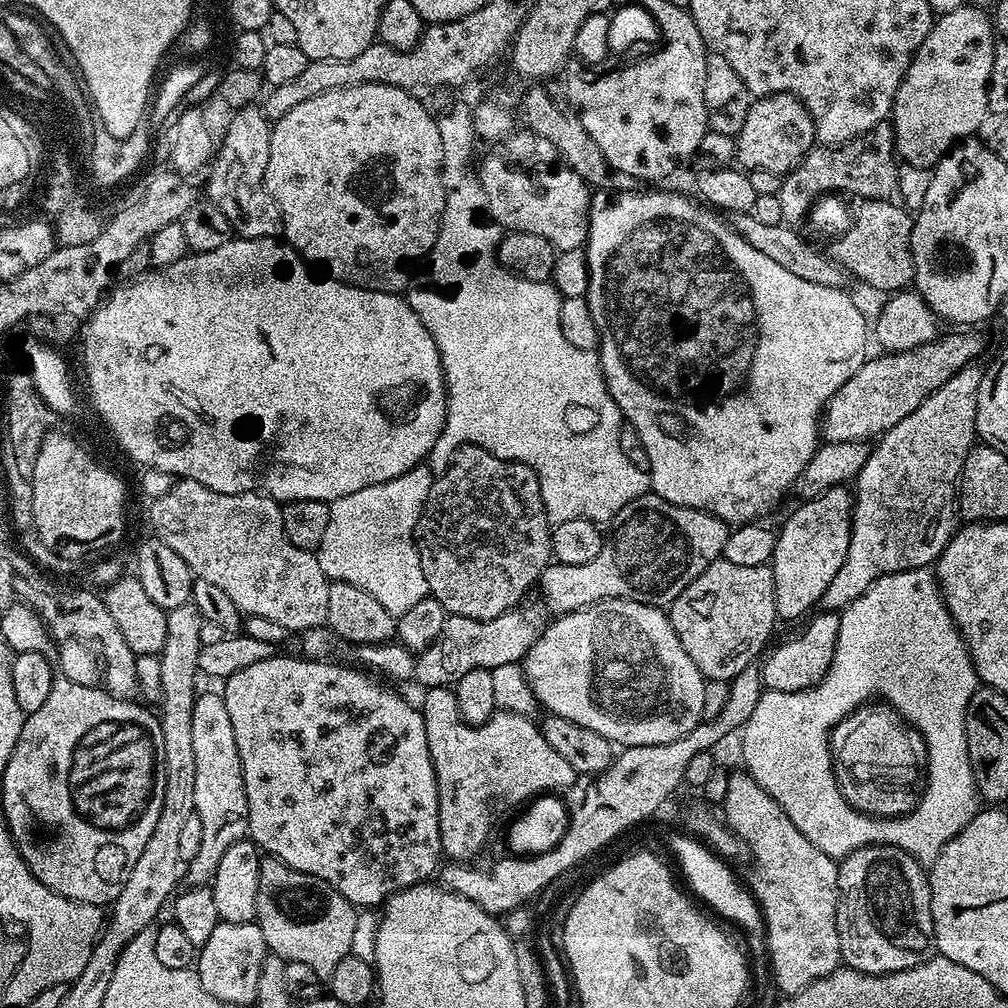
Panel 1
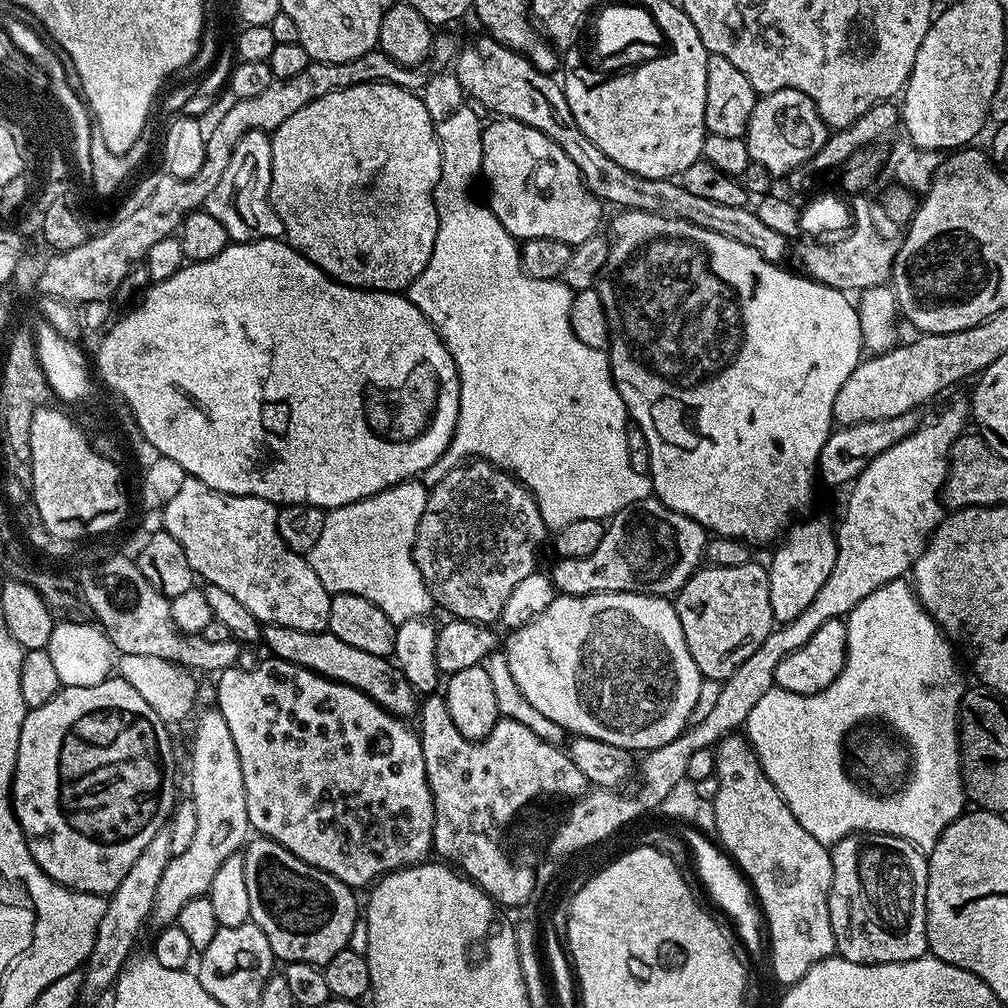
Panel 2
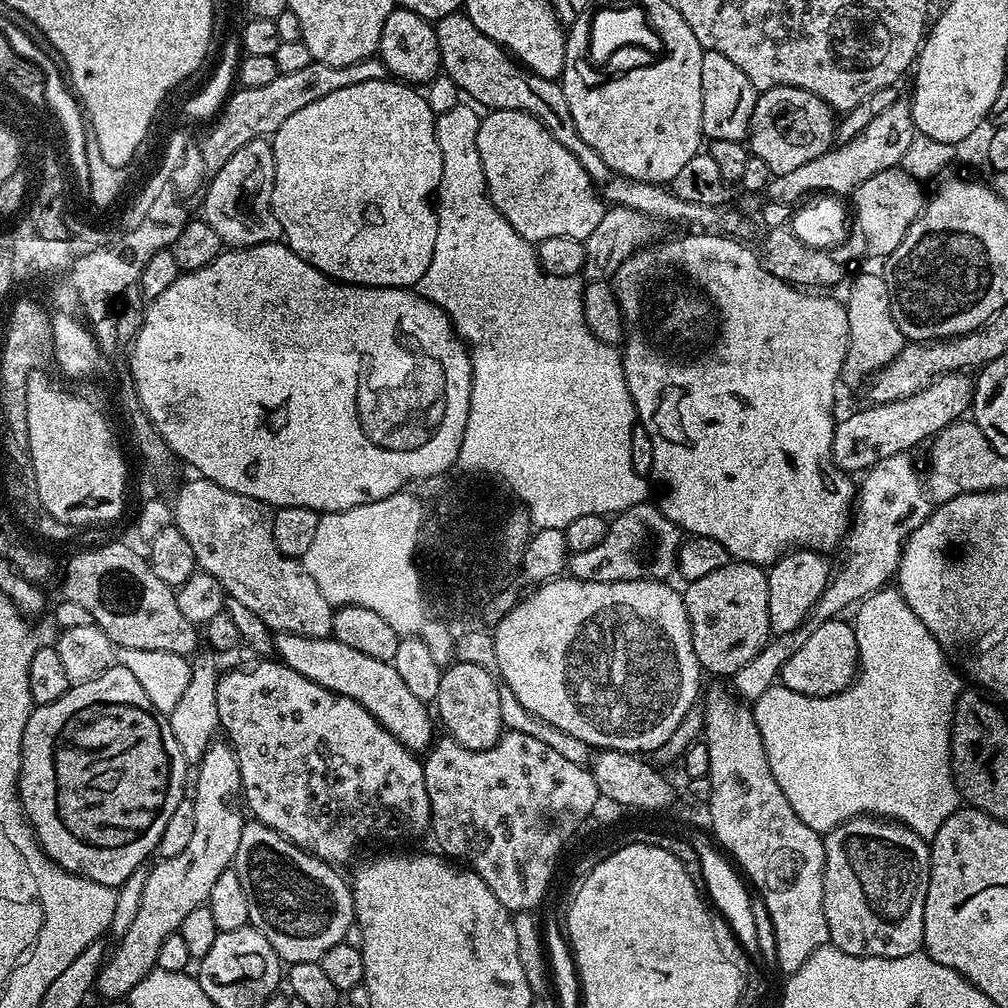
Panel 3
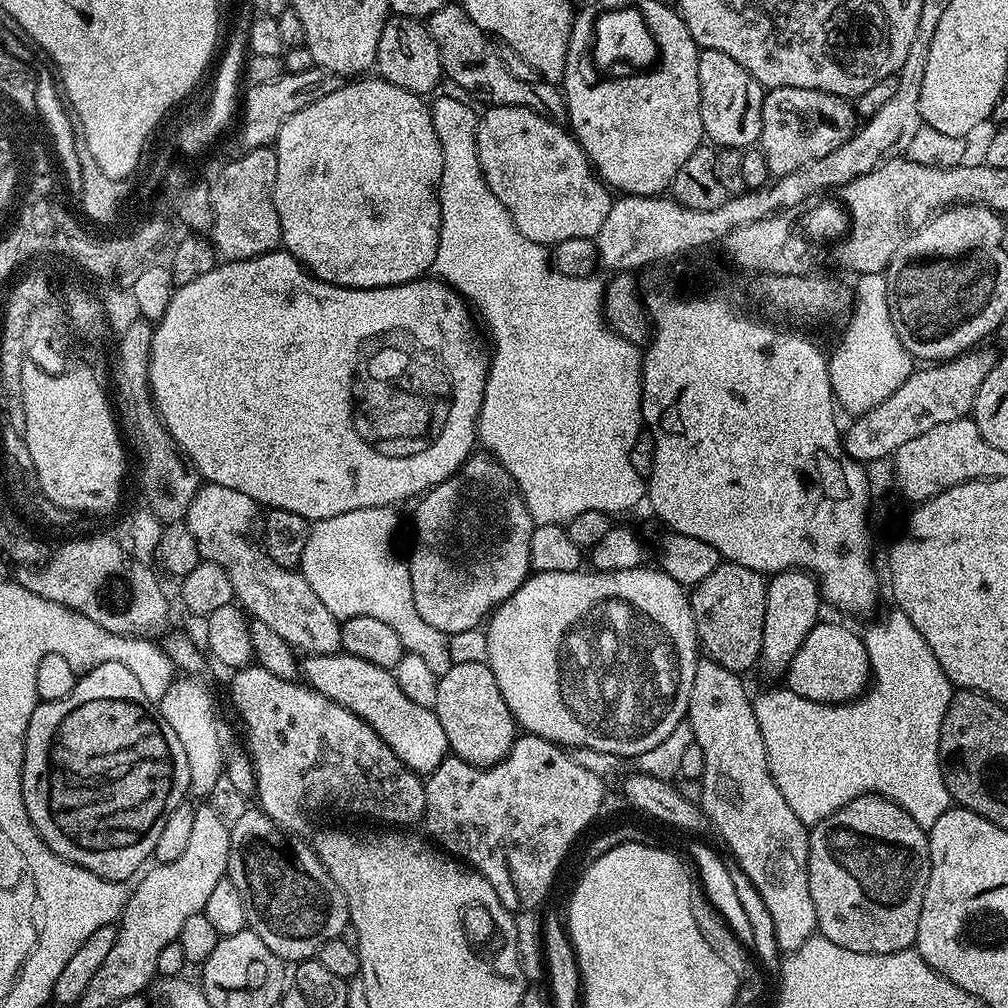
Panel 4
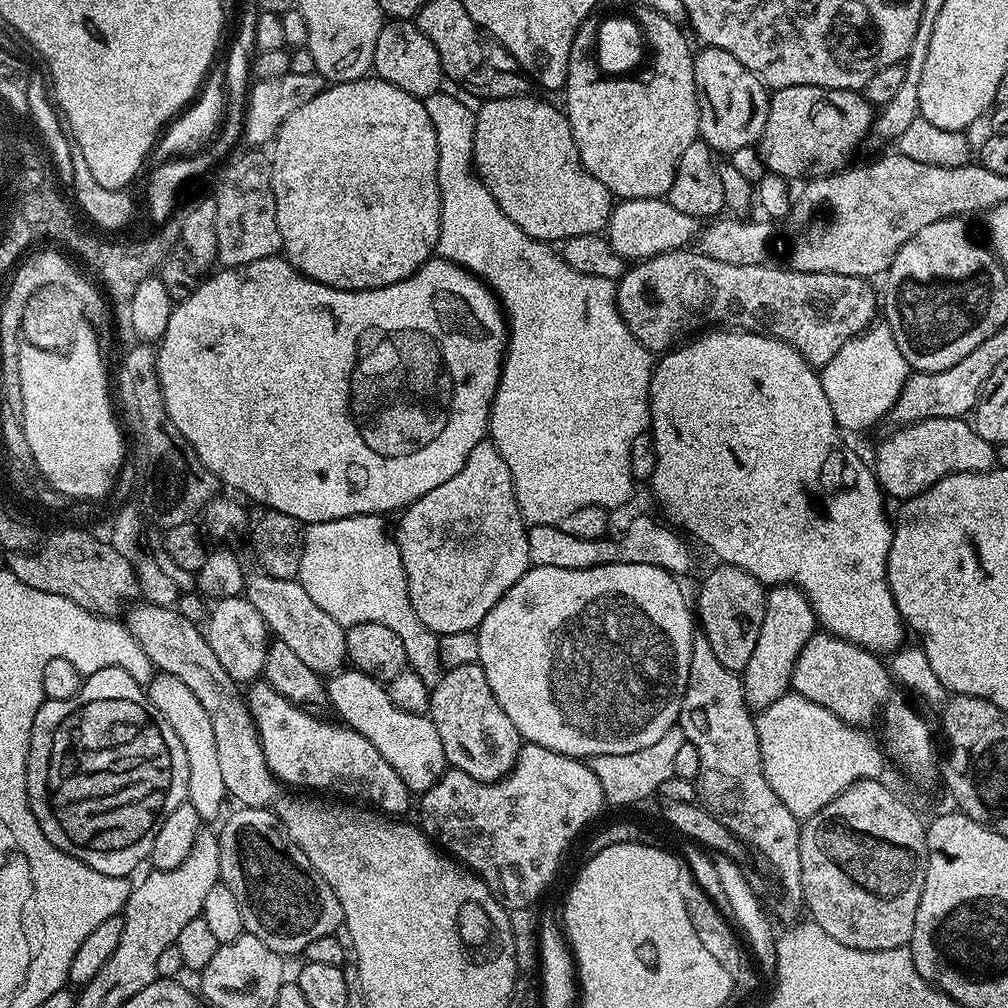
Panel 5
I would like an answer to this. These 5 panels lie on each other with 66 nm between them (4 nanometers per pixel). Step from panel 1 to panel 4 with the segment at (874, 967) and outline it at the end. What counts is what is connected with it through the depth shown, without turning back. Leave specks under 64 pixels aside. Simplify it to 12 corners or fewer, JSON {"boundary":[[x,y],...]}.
{"boundary":[[859,796],[808,834],[819,935],[913,947],[928,833]]}

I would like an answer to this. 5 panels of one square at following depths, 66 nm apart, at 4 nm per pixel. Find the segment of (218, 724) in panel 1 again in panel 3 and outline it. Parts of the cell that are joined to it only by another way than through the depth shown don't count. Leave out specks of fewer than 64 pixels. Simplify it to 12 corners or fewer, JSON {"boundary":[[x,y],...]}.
{"boundary":[[231,744],[194,772],[194,835],[147,869],[130,930],[96,975],[123,1001],[233,867],[245,817]]}

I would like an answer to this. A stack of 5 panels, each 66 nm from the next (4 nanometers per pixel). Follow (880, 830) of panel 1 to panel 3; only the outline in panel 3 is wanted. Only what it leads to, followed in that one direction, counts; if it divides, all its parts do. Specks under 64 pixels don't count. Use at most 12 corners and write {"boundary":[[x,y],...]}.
{"boundary":[[895,587],[850,687],[751,705],[794,814],[931,838],[961,673]]}

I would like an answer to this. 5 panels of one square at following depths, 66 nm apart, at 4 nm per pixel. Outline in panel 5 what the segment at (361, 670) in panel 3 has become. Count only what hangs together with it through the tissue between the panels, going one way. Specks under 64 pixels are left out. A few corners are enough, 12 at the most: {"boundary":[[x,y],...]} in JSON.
{"boundary":[[351,666],[327,681],[337,717],[370,741],[412,793],[446,771],[431,715],[394,706]]}

